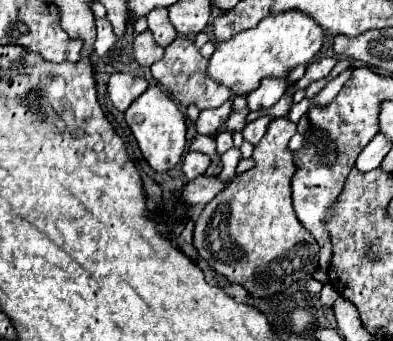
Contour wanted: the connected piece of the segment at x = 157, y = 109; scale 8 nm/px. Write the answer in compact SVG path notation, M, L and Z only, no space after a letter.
M149 86L139 98L133 100L133 104L125 110L125 122L131 128L143 158L155 172L171 170L181 160L185 144L187 144L185 118L181 114L181 110L177 108L177 104L165 92L161 92L157 86Z

